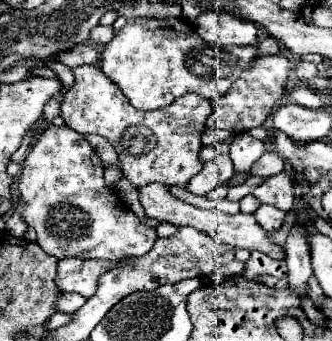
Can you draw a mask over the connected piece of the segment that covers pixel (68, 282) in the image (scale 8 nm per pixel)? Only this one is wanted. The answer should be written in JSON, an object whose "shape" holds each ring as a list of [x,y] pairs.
{"shape":[[[64,258],[58,262],[58,272],[54,282],[60,292],[78,292],[82,296],[92,296],[96,292],[96,284],[100,274],[106,270],[120,266],[108,260],[80,260],[80,258]]]}

